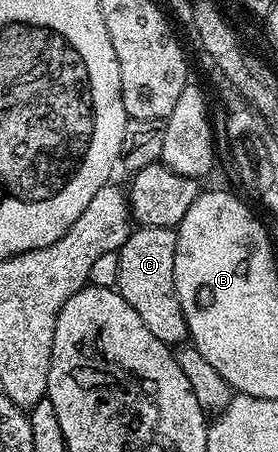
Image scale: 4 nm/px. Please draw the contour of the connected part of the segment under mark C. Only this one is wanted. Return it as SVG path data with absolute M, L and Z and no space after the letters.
M139 226L132 229L129 240L117 253L120 267L117 272L117 289L120 296L141 316L145 328L172 348L188 341L187 321L177 300L173 280L173 256L177 252L177 233L170 226Z

